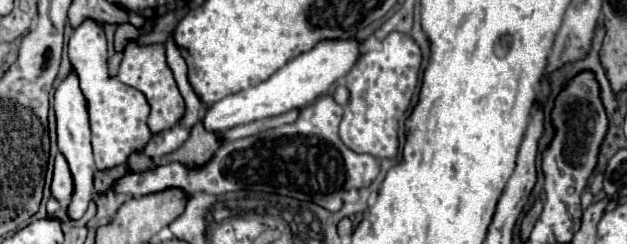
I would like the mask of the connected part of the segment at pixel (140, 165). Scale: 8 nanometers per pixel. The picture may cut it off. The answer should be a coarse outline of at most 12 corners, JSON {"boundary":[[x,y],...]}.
{"boundary":[[132,153],[128,167],[134,173],[154,169],[156,163],[142,153]]}

